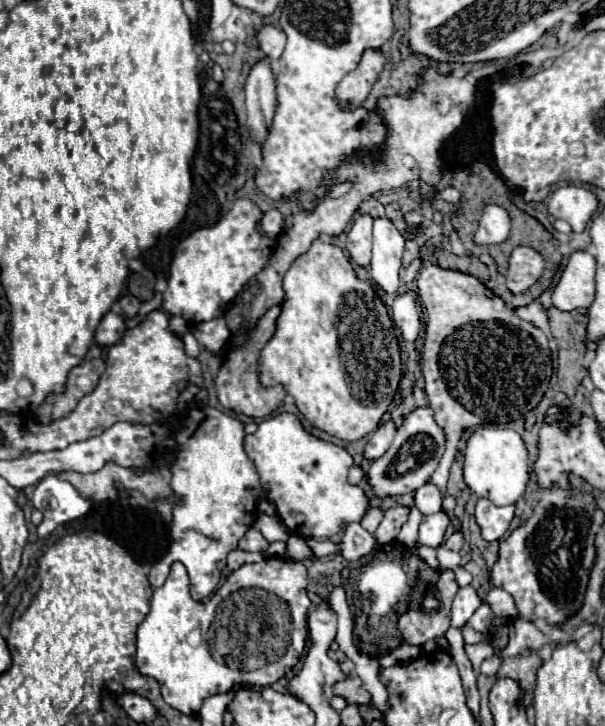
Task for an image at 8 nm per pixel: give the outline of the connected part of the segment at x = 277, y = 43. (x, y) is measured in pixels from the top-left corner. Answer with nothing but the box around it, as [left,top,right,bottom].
[257,27,285,59]

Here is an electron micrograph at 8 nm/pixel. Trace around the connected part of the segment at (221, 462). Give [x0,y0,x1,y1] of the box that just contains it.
[149,405,263,601]

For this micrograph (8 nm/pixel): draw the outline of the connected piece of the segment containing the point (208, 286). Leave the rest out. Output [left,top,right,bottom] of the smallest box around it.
[163,199,273,327]

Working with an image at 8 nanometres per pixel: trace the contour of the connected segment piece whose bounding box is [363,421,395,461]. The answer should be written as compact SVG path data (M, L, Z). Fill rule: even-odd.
M389 421L385 425L381 425L369 439L369 443L365 445L365 451L363 451L363 457L367 461L373 461L373 459L379 459L381 455L385 455L385 451L389 449L391 441L393 441L393 435L395 435L395 425Z

